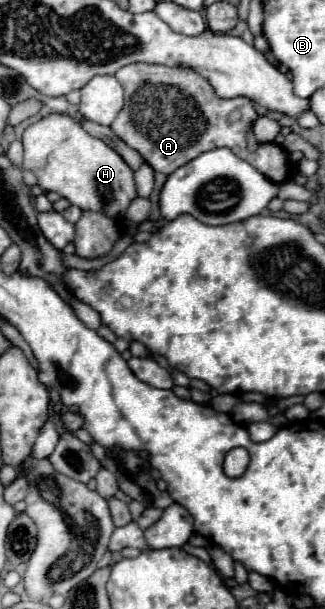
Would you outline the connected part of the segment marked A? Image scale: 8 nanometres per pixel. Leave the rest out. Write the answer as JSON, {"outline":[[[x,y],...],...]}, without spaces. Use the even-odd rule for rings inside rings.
{"outline":[[[134,63],[120,67],[116,71],[116,79],[124,87],[124,107],[110,129],[128,147],[136,149],[154,171],[170,175],[180,165],[188,163],[204,151],[228,147],[274,183],[288,179],[288,157],[280,145],[260,143],[254,153],[246,149],[244,135],[258,119],[250,99],[220,99],[202,75],[184,67]]]}

